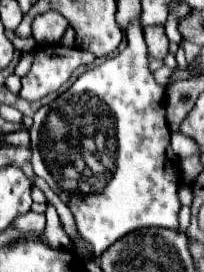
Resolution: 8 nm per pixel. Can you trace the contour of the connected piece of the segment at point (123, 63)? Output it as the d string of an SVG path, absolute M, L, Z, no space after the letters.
M140 16L132 18L128 28L126 28L126 48L122 52L118 52L112 58L106 58L102 64L86 70L64 94L60 94L52 104L42 106L36 114L34 114L34 124L30 128L30 150L32 150L32 170L36 176L44 178L46 184L60 196L60 200L72 210L76 224L78 224L78 232L80 236L90 242L94 246L96 256L100 256L108 246L112 246L116 240L120 240L122 236L126 236L132 230L138 228L170 228L170 230L178 230L180 232L180 224L178 224L178 212L180 212L180 200L178 200L178 188L180 188L180 160L176 154L172 154L170 150L170 130L166 124L166 90L162 86L156 84L150 68L148 68L148 50L146 50L146 42L144 42L144 34L142 34L142 24L140 24Z

